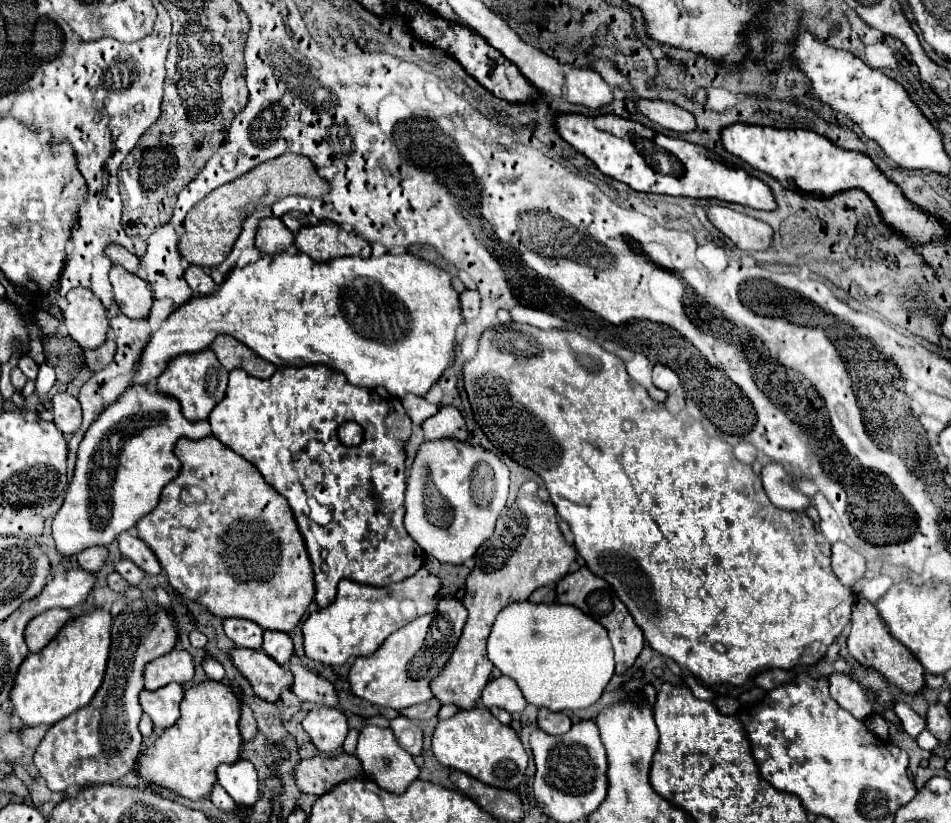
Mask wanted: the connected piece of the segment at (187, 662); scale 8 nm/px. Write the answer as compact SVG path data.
M173 648L169 654L155 658L147 664L145 668L145 688L147 690L157 690L169 682L185 684L193 678L195 668L193 668L193 658L187 650L183 648Z

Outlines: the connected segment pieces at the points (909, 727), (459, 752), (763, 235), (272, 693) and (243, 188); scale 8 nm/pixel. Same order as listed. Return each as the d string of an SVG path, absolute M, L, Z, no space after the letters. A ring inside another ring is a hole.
M899 702L899 704L895 704L895 714L901 720L901 724L909 736L915 738L925 730L925 720L911 706Z
M482 706L463 710L449 720L439 720L433 734L433 754L443 766L461 770L501 790L515 790L523 782L527 768L527 754L517 732L492 718L490 710Z
M711 206L707 210L711 224L721 230L733 244L745 252L761 252L771 246L773 230L769 224L739 214L725 206Z
M235 648L231 660L239 672L251 682L255 694L267 702L277 702L281 692L291 690L291 672L285 666L275 664L263 650Z
M283 154L265 164L259 164L251 172L239 176L237 180L215 188L199 204L191 208L183 222L183 236L179 240L181 256L195 266L213 268L221 264L243 226L243 220L255 210L255 204L273 204L285 196L305 196L305 198L323 198L329 192L329 184L317 174L311 160L301 154Z

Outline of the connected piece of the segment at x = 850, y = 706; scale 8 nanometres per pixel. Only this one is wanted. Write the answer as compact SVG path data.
M831 674L829 678L829 686L831 686L831 698L847 712L851 712L857 720L865 720L867 716L871 716L873 712L873 704L871 700L867 700L865 690L855 684L855 680L851 680L845 674Z

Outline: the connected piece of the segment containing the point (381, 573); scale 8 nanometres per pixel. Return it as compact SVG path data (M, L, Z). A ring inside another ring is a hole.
M313 364L313 366L303 366L303 368L293 368L293 366L291 368L277 368L277 372L269 380L253 378L247 372L243 372L241 368L235 368L235 370L229 372L227 392L225 392L221 404L215 410L211 410L209 424L211 424L213 436L221 444L229 446L233 452L237 452L239 456L249 460L263 474L267 484L271 484L281 496L287 498L287 502L289 502L289 506L293 510L297 528L299 528L299 532L301 532L301 536L305 540L305 546L307 546L307 554L309 554L309 560L311 560L311 566L313 566L315 590L317 590L315 592L315 602L321 608L329 606L335 600L337 584L343 578L349 578L349 580L359 582L359 584L369 584L369 586L389 586L393 582L403 582L405 578L413 576L423 566L425 554L415 544L415 540L407 534L407 530L403 526L403 514L405 514L405 506L403 506L403 500L405 500L405 458L407 458L405 456L405 444L409 442L409 436L411 436L411 418L405 414L405 410L401 406L401 400L395 400L395 398L385 400L385 398L379 398L373 390L355 388L355 386L347 384L347 380L343 380L343 376L339 376L339 372L335 372L333 368L329 368L325 364ZM343 422L357 422L363 428L363 442L359 446L349 448L349 446L341 444L341 440L337 436L337 428ZM309 496L317 498L321 504L331 504L333 506L333 520L327 526L319 526L309 518L309 506L307 506Z

